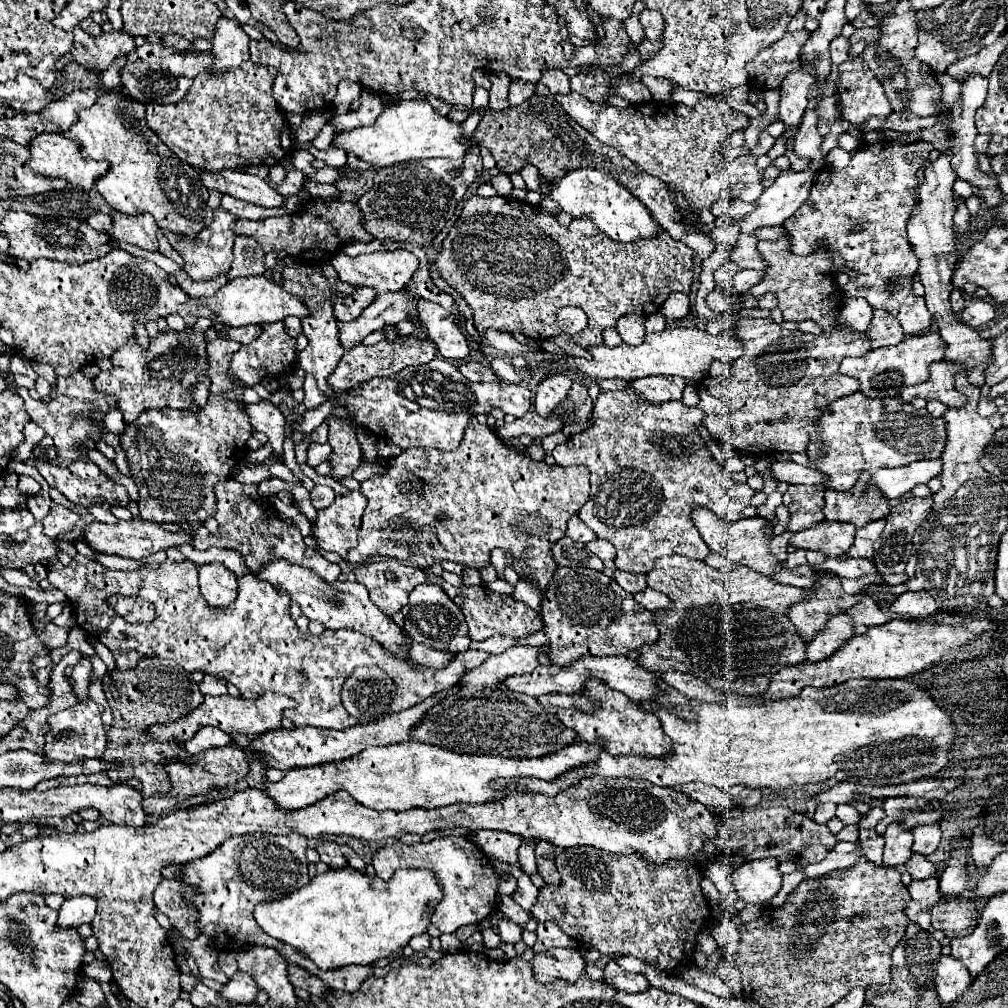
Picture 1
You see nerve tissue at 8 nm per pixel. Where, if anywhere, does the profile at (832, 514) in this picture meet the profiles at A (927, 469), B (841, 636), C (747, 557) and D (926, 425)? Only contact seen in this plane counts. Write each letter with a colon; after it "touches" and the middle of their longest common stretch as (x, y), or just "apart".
A: touches (877, 488)
B: apart
C: apart
D: touches (852, 486)

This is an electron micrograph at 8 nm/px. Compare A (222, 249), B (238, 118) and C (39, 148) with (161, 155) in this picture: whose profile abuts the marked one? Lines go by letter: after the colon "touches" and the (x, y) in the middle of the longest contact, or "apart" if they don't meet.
A: touches (196, 234)
B: touches (162, 140)
C: touches (89, 157)

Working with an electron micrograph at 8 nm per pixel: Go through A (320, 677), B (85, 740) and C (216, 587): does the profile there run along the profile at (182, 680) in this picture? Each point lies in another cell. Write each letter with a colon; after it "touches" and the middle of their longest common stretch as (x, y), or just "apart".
A: touches (176, 663)
B: touches (106, 740)
C: apart

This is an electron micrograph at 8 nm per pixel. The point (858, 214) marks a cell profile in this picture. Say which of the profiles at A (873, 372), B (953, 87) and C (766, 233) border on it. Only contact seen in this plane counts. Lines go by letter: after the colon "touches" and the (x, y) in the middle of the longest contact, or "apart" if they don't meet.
A: touches (918, 334)
B: apart
C: touches (784, 229)

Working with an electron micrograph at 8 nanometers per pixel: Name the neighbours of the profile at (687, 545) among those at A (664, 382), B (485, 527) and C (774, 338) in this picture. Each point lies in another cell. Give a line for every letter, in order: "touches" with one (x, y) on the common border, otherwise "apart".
A: touches (651, 401)
B: touches (589, 480)
C: touches (704, 413)

